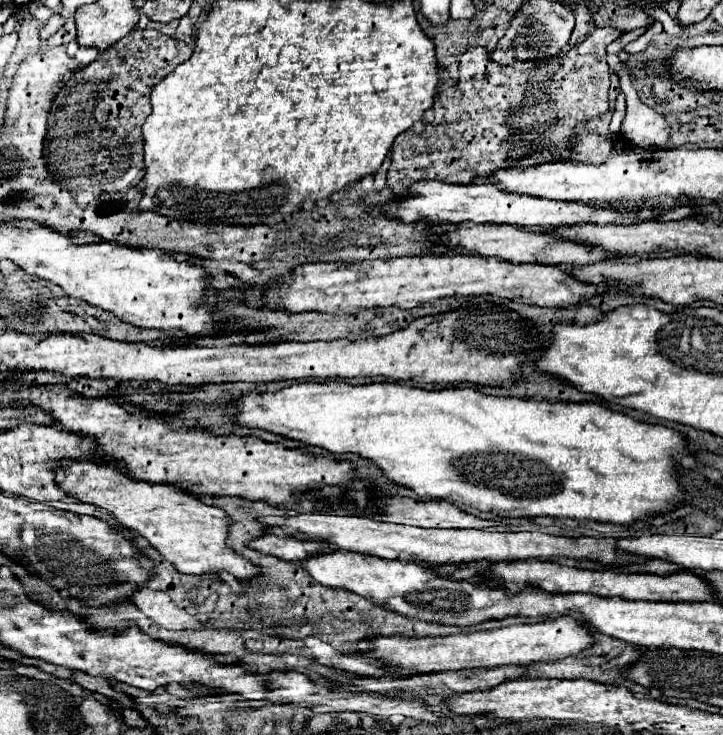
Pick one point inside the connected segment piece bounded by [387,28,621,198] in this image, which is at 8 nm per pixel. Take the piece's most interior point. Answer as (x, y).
(495, 115)

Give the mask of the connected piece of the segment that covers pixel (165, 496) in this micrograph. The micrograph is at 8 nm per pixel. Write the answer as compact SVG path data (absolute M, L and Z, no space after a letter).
M87 460L59 462L55 480L65 488L69 496L109 510L123 528L141 534L165 560L169 560L183 574L219 576L221 572L229 572L241 582L251 582L255 576L259 576L259 566L251 564L245 556L227 546L227 534L233 520L225 514L225 510L203 504L191 492L183 492L171 484L133 480L115 466Z

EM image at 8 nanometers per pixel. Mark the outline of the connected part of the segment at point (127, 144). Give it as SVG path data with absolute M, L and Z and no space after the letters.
M131 30L131 34L127 34L127 38L121 38L119 42L115 42L115 46L111 46L111 50L105 50L95 62L91 62L89 66L73 72L73 76L69 78L69 82L65 84L65 88L57 94L57 98L53 100L51 112L49 112L49 122L47 122L47 136L45 136L45 148L43 148L43 160L45 166L49 170L49 176L55 184L63 184L75 198L75 202L79 206L87 206L89 202L97 200L101 194L111 194L111 192L127 192L131 188L135 188L141 178L143 178L143 136L141 136L141 126L143 126L143 118L147 116L147 112L151 112L149 106L149 94L151 88L165 76L169 76L181 62L185 62L187 58L191 58L193 48L181 40L175 40L171 36L161 34L159 30Z

